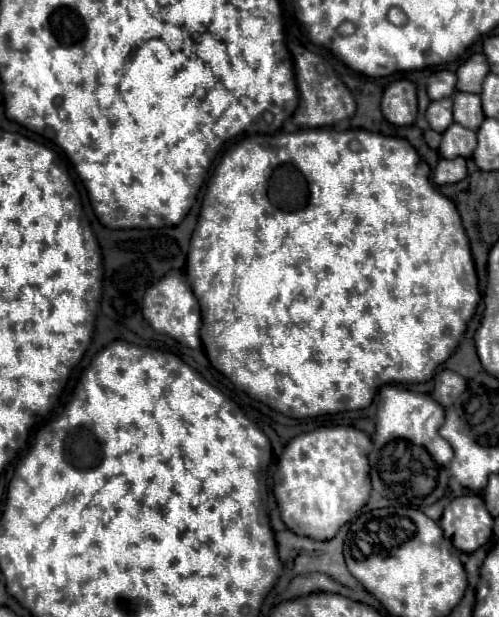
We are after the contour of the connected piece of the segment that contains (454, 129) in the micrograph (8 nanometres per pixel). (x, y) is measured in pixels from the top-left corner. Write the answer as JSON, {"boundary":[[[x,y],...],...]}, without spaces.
{"boundary":[[[451,124],[445,132],[443,132],[443,140],[439,146],[439,154],[443,158],[469,158],[473,154],[477,146],[477,136],[473,130],[463,128],[459,124]]]}

